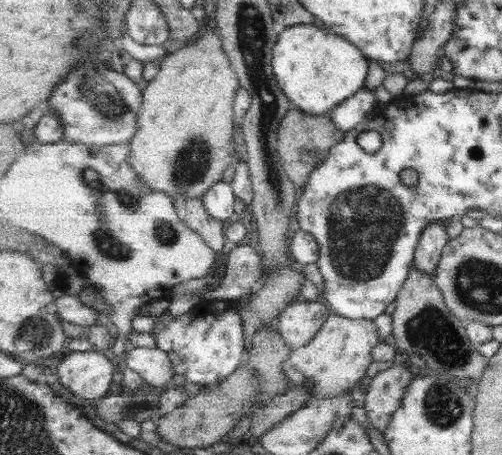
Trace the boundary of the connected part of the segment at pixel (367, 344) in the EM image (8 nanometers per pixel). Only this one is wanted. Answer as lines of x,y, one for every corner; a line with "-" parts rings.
332,313
320,333
307,345
292,350
290,360
284,366
292,385
305,386
312,397
332,398
351,391
374,362
373,348
382,342
380,331
372,319
351,319

